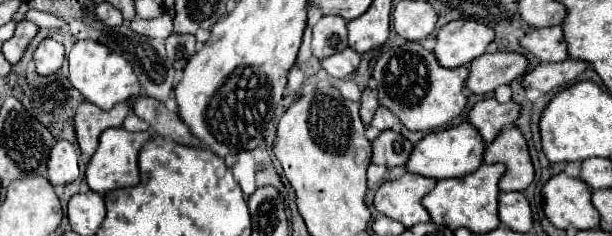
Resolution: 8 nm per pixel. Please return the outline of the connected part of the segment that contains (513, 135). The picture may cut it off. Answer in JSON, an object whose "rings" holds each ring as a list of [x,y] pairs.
{"rings":[[[504,127],[498,137],[486,145],[484,163],[504,163],[506,173],[500,177],[500,191],[524,191],[534,179],[528,145],[520,129]]]}

